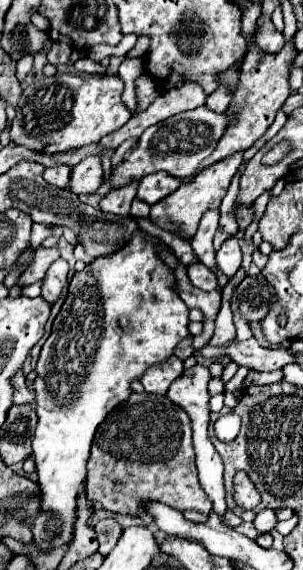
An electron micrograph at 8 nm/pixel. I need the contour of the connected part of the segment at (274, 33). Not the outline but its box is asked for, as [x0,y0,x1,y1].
[254,16,286,54]

